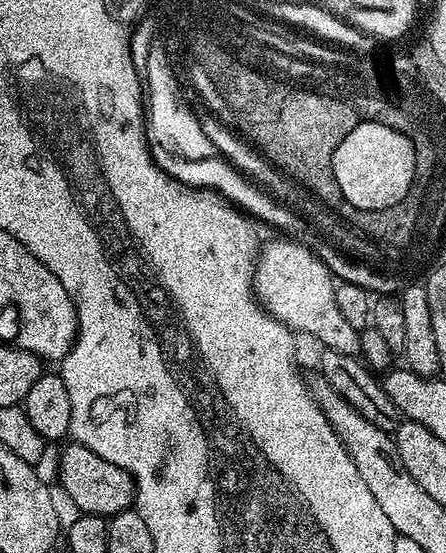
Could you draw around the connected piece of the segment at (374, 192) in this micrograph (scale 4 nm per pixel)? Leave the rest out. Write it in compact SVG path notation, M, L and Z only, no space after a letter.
M364 126L352 133L336 155L336 172L332 175L335 187L342 187L345 195L356 205L377 208L392 204L408 189L412 177L413 148L396 133L379 126Z

